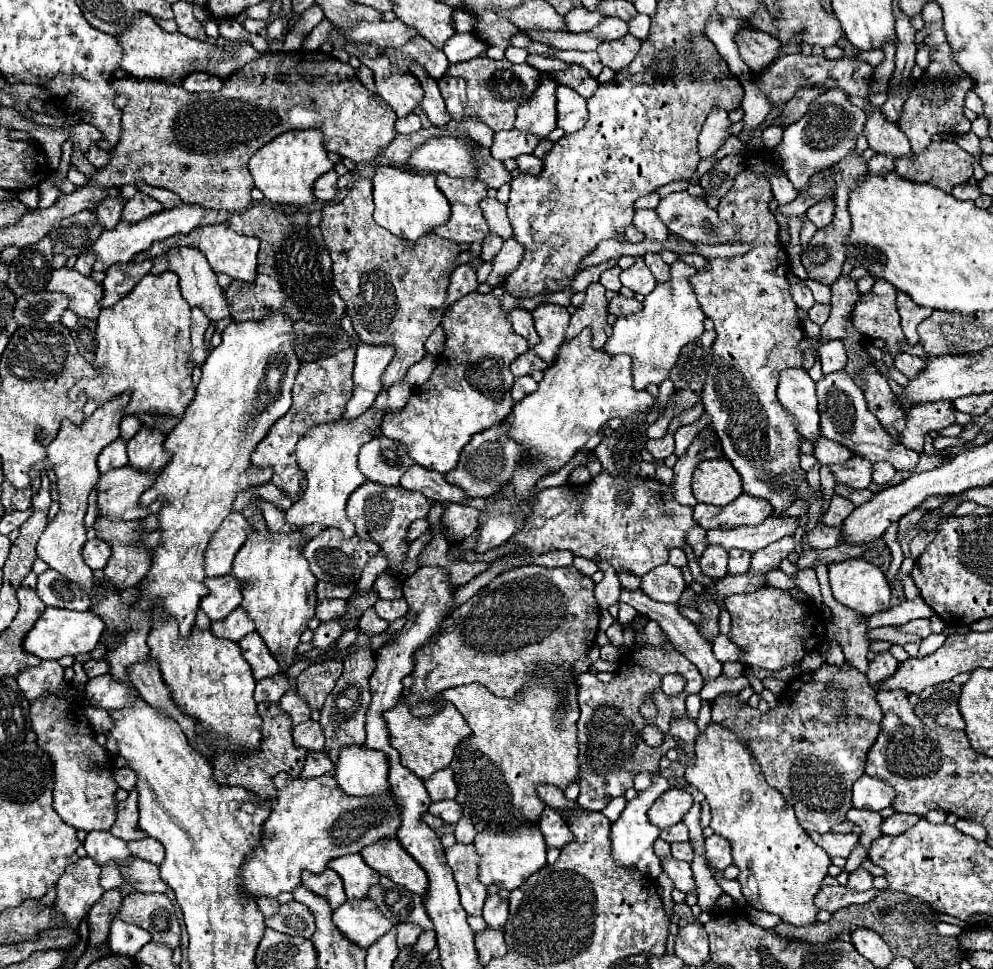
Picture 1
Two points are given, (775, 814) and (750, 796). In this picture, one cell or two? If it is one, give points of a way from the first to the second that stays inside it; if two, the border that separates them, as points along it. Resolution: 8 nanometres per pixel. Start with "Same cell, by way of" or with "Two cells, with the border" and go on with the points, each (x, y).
Same cell, by way of (767, 803)

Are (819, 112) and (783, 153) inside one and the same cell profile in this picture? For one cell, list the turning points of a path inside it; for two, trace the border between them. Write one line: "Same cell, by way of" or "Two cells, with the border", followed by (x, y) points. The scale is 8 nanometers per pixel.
Same cell, by way of (799, 127)

